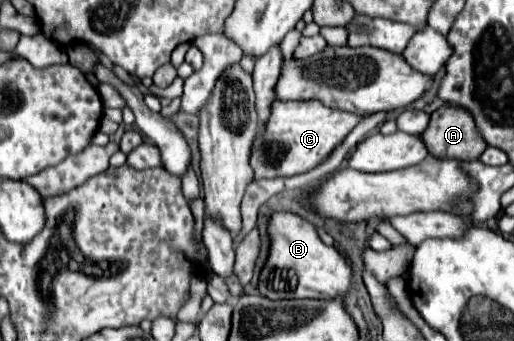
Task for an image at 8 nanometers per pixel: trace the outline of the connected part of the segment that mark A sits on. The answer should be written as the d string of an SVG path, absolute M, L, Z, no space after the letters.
M445 103L443 107L431 113L431 125L427 127L427 133L423 133L423 139L427 141L429 155L439 157L439 159L455 157L459 161L475 161L481 157L481 153L487 147L481 131L475 125L473 115L465 107L455 105L455 103Z

